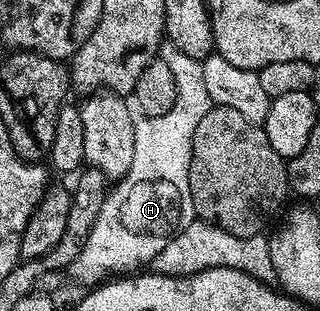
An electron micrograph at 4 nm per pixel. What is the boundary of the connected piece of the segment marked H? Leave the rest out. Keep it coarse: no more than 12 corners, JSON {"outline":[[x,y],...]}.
{"outline":[[163,43],[176,106],[135,123],[68,270],[133,273],[196,218],[192,138],[212,101],[202,61]]}

